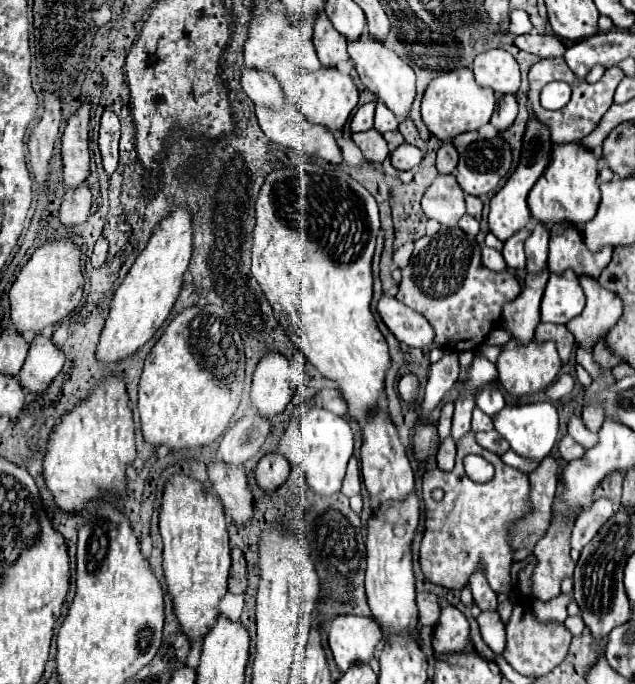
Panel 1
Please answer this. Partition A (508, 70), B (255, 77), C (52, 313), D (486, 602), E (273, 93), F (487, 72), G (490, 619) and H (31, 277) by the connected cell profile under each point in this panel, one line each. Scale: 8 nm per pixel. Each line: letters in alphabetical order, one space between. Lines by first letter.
A F
B E
C H
D
G

